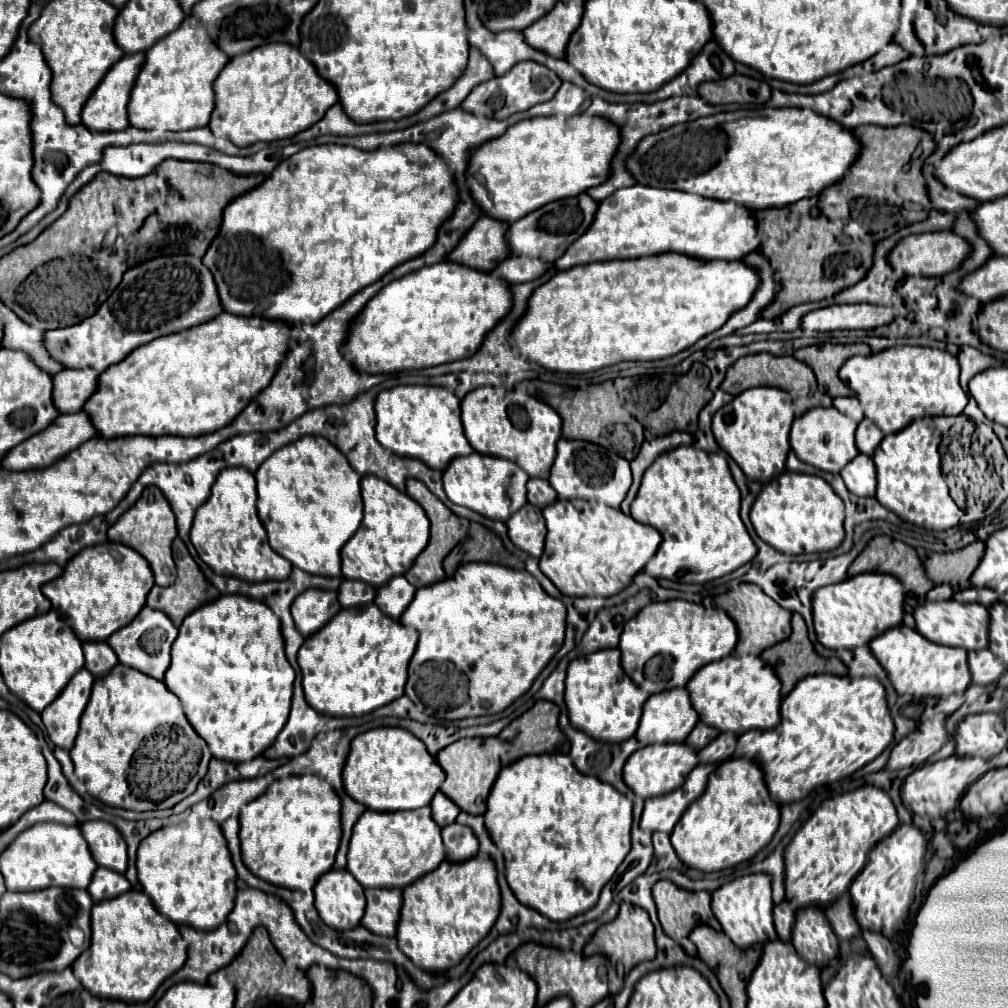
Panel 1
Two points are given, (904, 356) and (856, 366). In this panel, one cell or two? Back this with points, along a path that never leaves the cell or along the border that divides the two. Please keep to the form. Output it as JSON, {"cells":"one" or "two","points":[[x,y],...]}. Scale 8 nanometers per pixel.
{"cells":"one","points":[[879,358]]}

